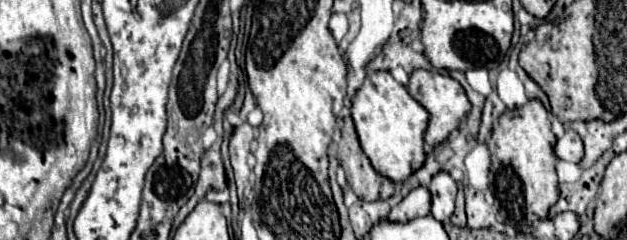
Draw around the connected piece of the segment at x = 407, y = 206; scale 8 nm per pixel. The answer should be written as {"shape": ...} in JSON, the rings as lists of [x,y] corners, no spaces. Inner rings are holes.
{"shape":[[[417,187],[399,205],[391,209],[387,219],[393,223],[405,223],[417,217],[425,217],[429,215],[429,211],[431,211],[431,193],[425,187]]]}

